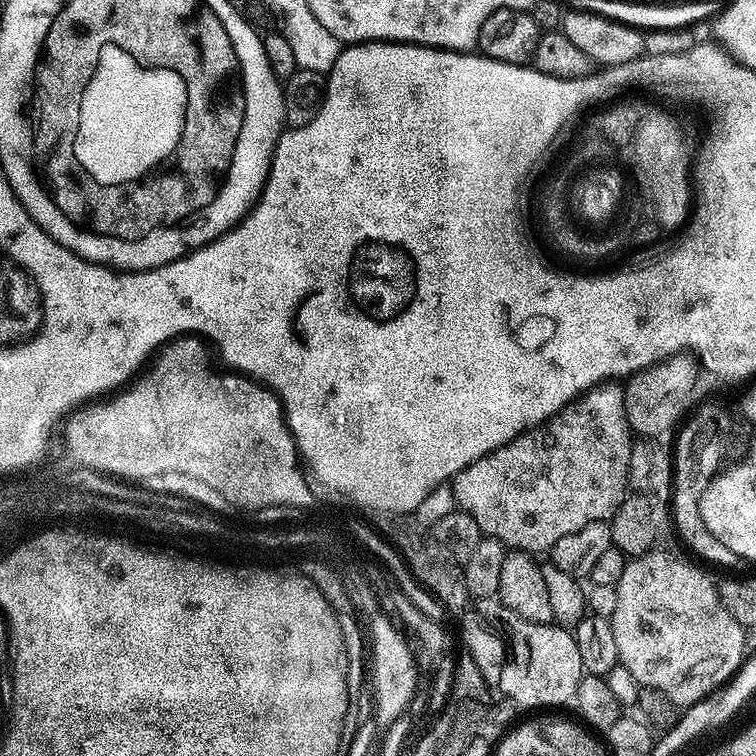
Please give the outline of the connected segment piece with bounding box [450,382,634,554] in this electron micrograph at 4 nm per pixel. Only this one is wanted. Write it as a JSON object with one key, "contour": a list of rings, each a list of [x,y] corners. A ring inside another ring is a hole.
{"contour":[[[605,382],[567,404],[547,421],[546,427],[525,432],[453,476],[450,483],[457,509],[470,514],[484,536],[501,540],[508,550],[547,553],[562,534],[574,534],[574,530],[582,530],[582,526],[590,526],[590,522],[611,521],[628,488],[633,443],[624,409],[623,387],[616,382]]]}

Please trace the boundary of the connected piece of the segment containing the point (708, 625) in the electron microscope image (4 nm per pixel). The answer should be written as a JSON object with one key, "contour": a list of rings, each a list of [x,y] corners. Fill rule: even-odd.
{"contour":[[[653,550],[629,559],[622,570],[622,578],[616,584],[618,606],[610,617],[614,630],[614,642],[618,642],[619,663],[634,674],[641,688],[662,690],[670,702],[687,710],[717,688],[728,683],[746,659],[744,636],[746,630],[722,606],[717,585],[700,568],[671,556],[668,552]]]}

